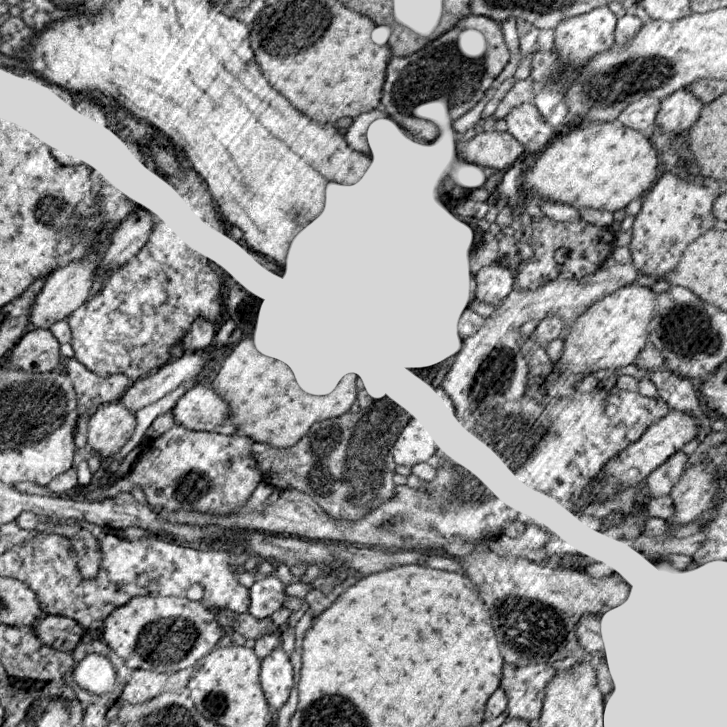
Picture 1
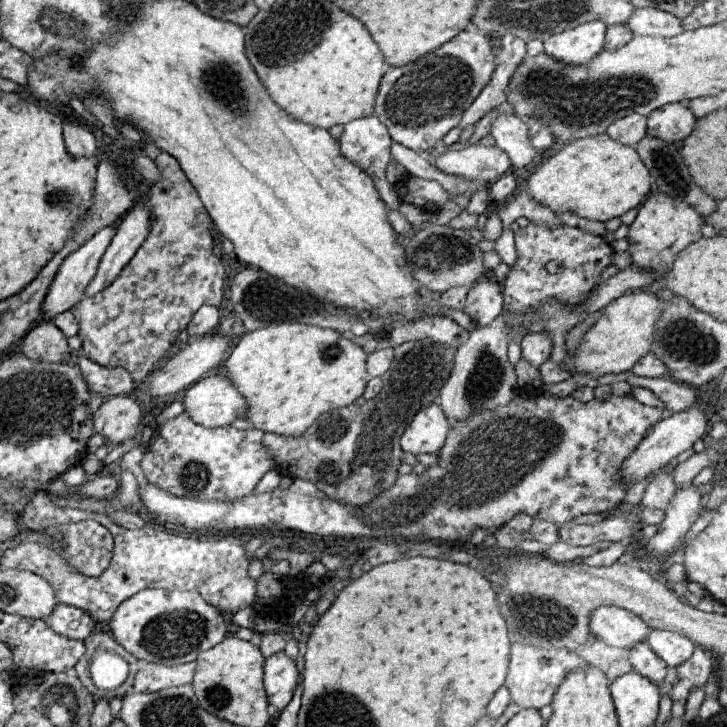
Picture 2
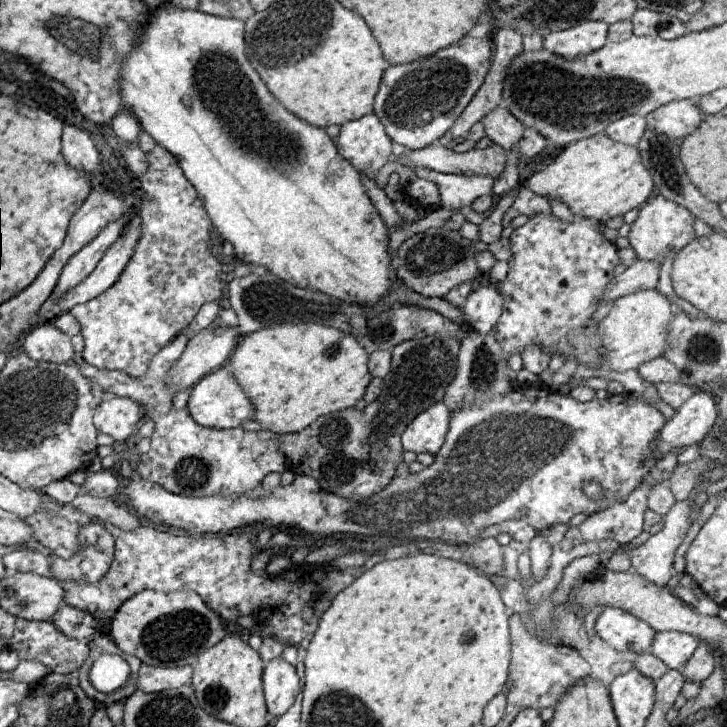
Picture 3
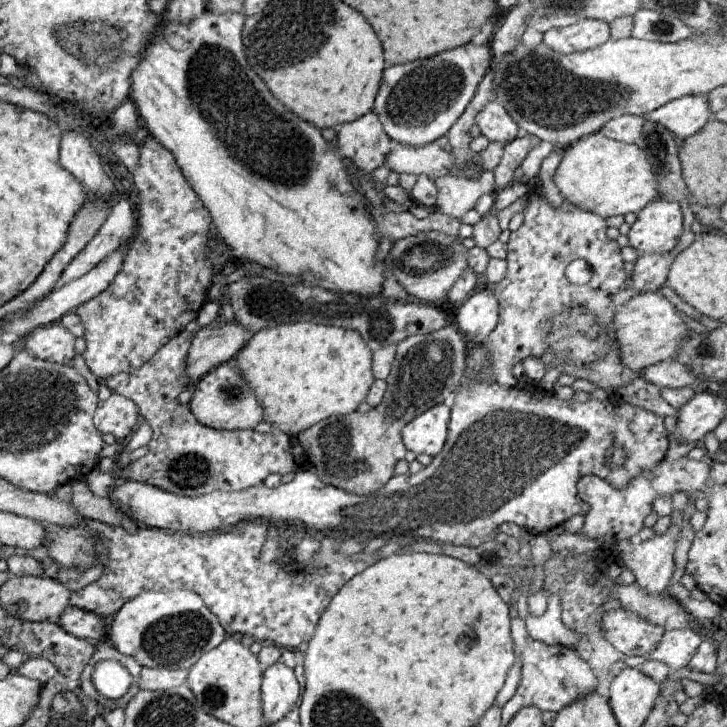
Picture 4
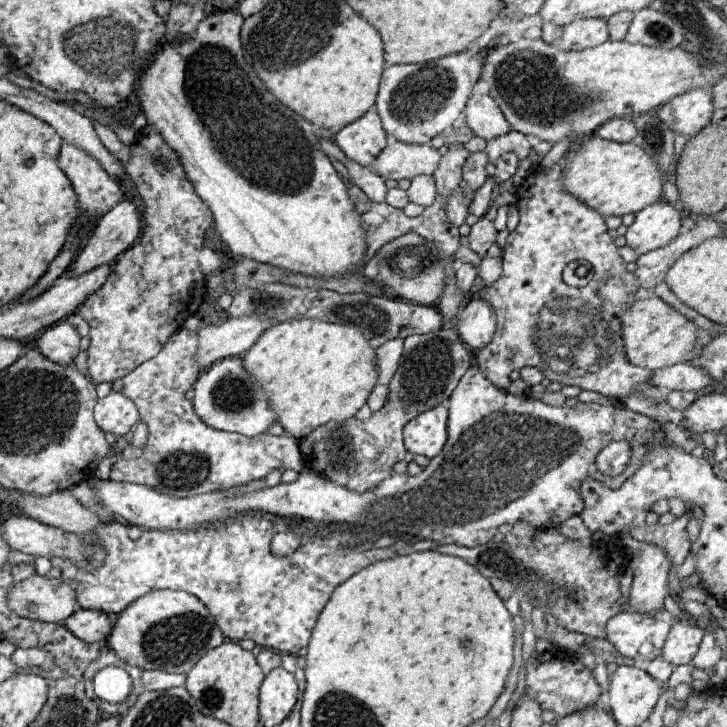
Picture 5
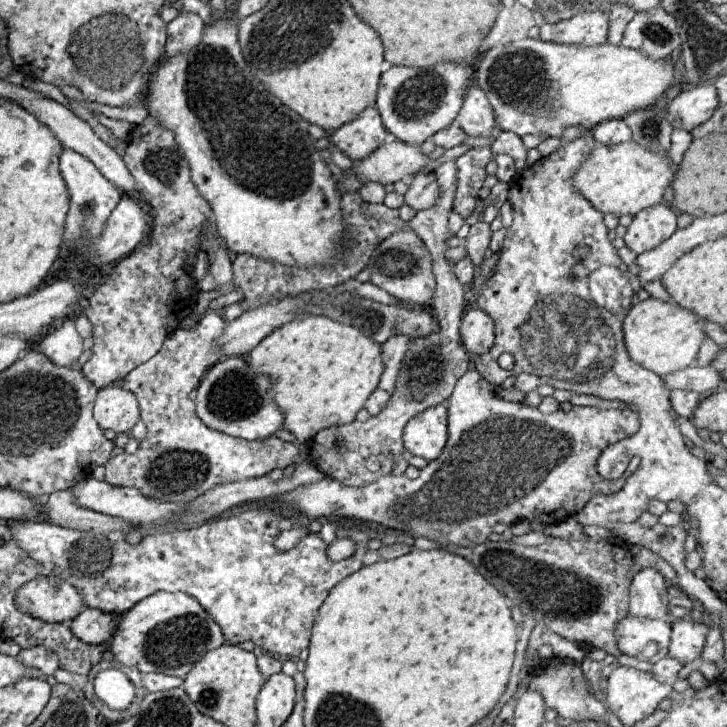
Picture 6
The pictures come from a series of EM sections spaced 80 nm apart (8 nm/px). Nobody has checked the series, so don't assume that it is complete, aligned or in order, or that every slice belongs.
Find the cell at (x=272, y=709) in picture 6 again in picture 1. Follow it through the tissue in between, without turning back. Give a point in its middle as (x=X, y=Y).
(x=278, y=676)

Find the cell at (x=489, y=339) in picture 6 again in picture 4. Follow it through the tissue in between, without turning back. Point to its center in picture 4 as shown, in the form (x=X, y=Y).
(x=477, y=318)

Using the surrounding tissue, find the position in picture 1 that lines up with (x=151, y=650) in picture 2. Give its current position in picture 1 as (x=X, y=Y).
(x=145, y=659)

